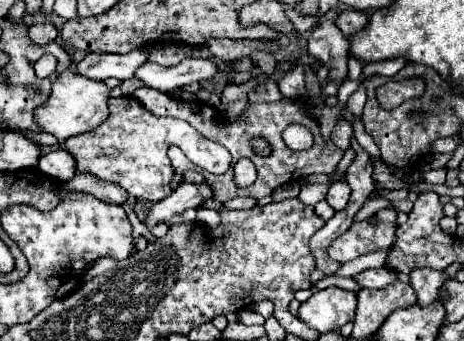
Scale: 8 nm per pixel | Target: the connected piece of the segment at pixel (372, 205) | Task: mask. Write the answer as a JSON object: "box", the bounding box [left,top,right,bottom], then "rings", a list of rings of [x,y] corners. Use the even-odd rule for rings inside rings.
{"box":[355,199,391,221],"rings":[[[369,199],[369,201],[365,201],[365,205],[357,211],[357,215],[355,215],[355,221],[365,221],[365,219],[369,219],[373,213],[377,213],[379,209],[383,209],[383,207],[391,207],[391,203],[389,201],[385,201],[385,199]]]}

